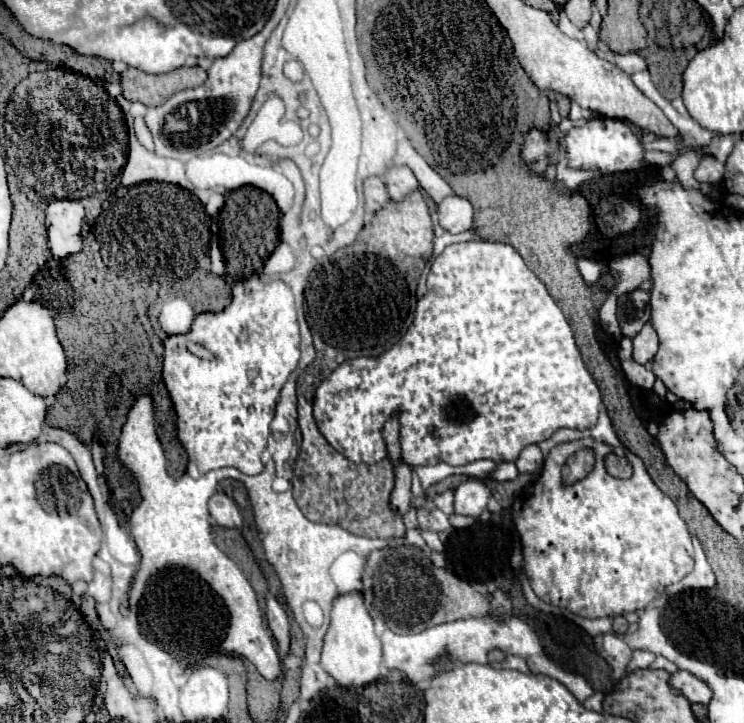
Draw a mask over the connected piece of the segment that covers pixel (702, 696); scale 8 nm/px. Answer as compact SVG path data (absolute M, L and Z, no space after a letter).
M676 671L670 675L670 687L678 693L682 693L690 703L704 703L708 705L712 699L712 691L706 683L702 683L700 679L696 679L692 673L688 671Z

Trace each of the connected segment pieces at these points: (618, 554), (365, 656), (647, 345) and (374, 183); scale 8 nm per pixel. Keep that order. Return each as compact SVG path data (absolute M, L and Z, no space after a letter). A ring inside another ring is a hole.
M592 437L560 443L546 455L542 475L534 483L524 487L512 503L512 519L522 539L524 571L530 579L534 593L550 605L570 609L572 613L590 619L606 615L616 617L628 611L644 609L662 593L664 587L680 581L694 567L692 539L686 523L678 515L674 501L658 489L640 457L630 453L626 447L612 447L612 453L624 455L632 463L634 473L630 479L616 479L606 473L606 443L598 443ZM582 447L592 447L596 451L594 471L590 471L578 483L560 483L560 469L564 461L568 459L568 455Z
M360 591L342 593L334 599L332 621L324 635L322 645L322 667L342 687L364 687L380 679L382 671L382 643L374 631L374 621L366 611L364 597Z
M650 323L644 325L644 329L632 339L634 343L634 361L636 363L648 363L656 351L658 351L658 335Z
M380 177L366 179L366 183L364 183L364 197L366 197L366 211L368 213L380 211L390 201L386 185L384 185L384 181Z

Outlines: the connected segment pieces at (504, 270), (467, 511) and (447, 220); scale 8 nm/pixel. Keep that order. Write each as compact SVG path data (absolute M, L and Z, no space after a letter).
M468 241L450 245L444 249L442 255L438 255L432 263L432 269L428 273L428 293L418 301L416 315L412 325L408 327L406 335L388 351L384 351L378 357L356 357L348 359L342 365L338 365L330 377L326 377L314 397L314 419L318 423L318 429L328 439L328 443L346 455L354 463L378 463L386 457L386 445L382 439L382 423L390 419L392 415L398 415L400 421L400 445L402 445L402 457L404 463L410 467L416 465L434 465L434 463L450 463L450 465L466 465L476 459L492 459L496 463L500 461L516 461L520 451L526 445L540 443L548 439L556 429L570 427L570 429L592 429L598 421L598 407L600 407L602 395L598 385L594 383L592 375L588 373L580 351L576 349L576 341L572 335L572 329L560 311L560 307L554 303L554 299L548 295L544 283L528 269L520 253L508 245L508 243L490 243L490 241Z
M468 479L454 491L454 511L458 515L468 517L480 517L482 511L486 511L488 499L492 497L492 489L484 479Z
M450 195L438 203L438 217L440 227L448 233L456 235L472 229L472 205L468 199L462 199L458 195Z

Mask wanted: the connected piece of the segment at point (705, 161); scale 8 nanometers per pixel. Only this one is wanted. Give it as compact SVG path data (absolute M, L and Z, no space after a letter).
M704 155L700 167L696 169L696 179L700 183L720 183L722 177L724 177L724 165L718 159Z

